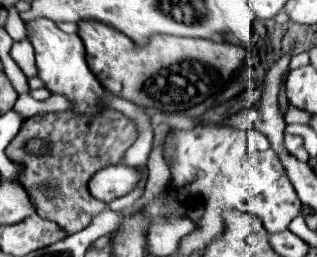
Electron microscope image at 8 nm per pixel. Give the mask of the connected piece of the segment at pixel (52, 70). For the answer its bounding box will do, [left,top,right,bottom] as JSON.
[26,18,103,114]

